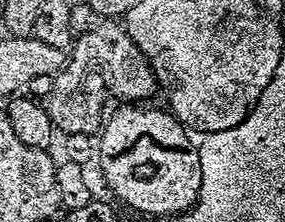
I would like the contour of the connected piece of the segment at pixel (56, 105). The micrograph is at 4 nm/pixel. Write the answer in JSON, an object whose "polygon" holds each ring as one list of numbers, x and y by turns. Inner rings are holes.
{"polygon":[[113,20,102,21,101,27,95,32,76,35,75,41,68,51,65,59,65,66,57,71,54,80,54,87,48,98,44,99,43,105,47,116,51,116,54,127,58,131,62,130,62,135,68,136,73,133,83,133,90,136,96,135,103,125,103,113,101,109,105,106,108,98,121,98,125,104,141,104,154,93,158,93,157,78,153,75,151,64,139,52,135,40,126,32,124,25,118,24]]}

